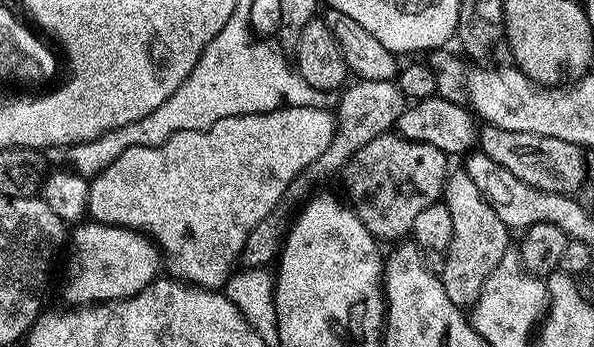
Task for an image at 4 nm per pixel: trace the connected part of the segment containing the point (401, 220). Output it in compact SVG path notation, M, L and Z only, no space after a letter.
M398 133L374 137L374 141L366 141L366 145L358 149L358 153L351 155L342 168L350 206L362 221L362 225L366 225L366 229L371 235L376 236L377 240L403 240L411 232L418 213L422 213L422 209L427 209L429 205L441 202L445 183L450 174L448 163L449 156L445 155L442 149L434 149L434 145L414 143L401 138Z

